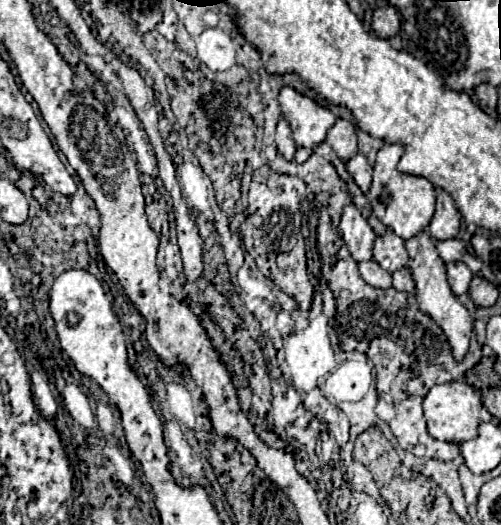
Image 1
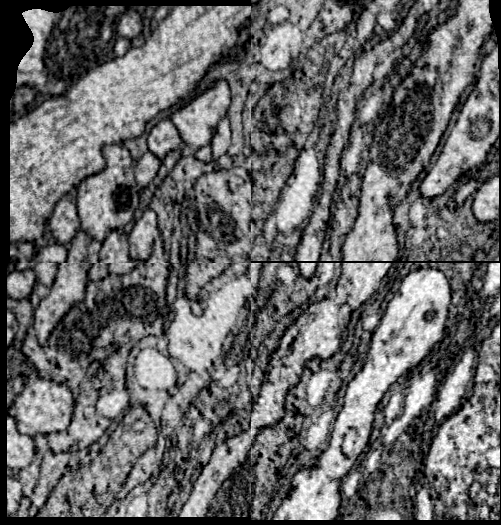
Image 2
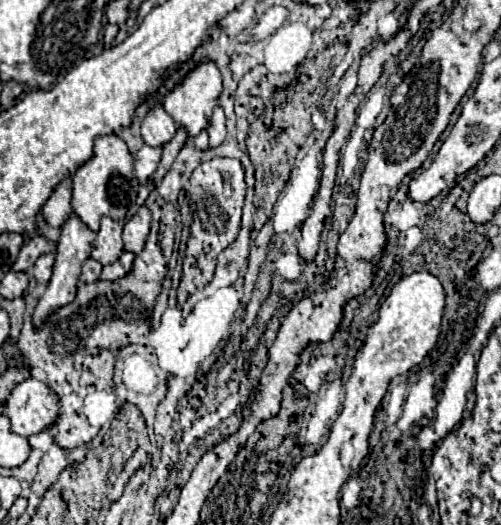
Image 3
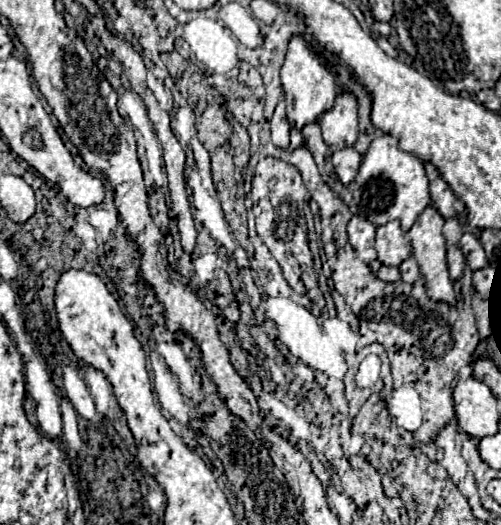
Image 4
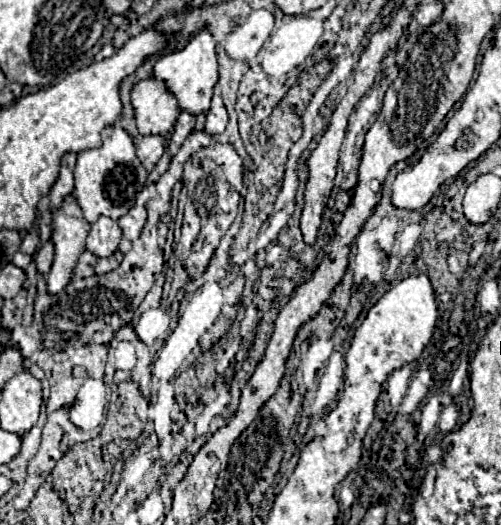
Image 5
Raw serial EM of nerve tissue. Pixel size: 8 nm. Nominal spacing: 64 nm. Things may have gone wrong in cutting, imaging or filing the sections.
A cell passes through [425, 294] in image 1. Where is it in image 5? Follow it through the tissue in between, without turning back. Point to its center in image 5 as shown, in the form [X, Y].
[69, 228]

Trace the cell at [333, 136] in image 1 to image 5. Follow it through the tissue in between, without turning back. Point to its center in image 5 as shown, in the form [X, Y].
[157, 110]

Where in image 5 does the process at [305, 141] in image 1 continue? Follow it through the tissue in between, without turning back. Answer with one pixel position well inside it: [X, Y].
[192, 72]

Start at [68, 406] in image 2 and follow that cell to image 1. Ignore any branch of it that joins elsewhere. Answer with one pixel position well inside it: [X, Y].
[451, 410]

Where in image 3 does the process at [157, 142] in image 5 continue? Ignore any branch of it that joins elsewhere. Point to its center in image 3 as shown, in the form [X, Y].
[147, 158]

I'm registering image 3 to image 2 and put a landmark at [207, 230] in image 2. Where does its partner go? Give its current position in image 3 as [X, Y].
[204, 226]

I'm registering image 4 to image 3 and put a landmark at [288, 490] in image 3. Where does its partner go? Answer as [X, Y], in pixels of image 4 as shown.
[215, 491]

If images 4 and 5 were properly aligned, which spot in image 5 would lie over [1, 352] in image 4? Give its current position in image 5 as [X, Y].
[495, 356]

